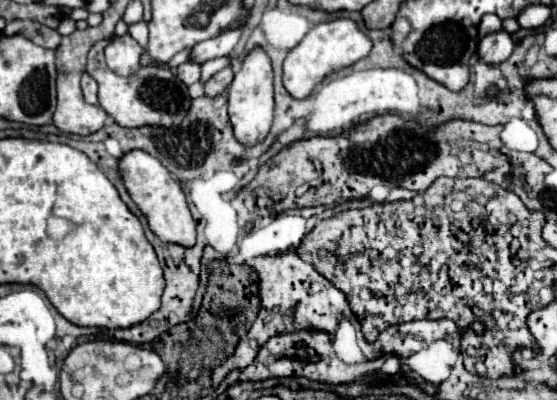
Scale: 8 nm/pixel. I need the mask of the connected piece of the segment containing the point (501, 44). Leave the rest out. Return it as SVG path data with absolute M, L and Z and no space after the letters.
M497 31L479 41L479 59L487 65L501 65L513 53L513 39L507 31Z

